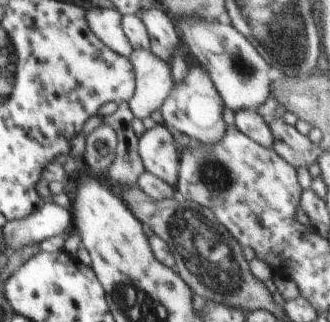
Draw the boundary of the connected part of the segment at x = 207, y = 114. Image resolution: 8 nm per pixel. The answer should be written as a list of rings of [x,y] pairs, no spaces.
[[[189,67],[185,80],[175,83],[170,95],[165,99],[160,108],[165,126],[169,130],[175,130],[186,134],[191,140],[203,144],[215,144],[223,138],[226,131],[226,123],[223,120],[224,104],[215,90],[210,76],[199,67]]]

